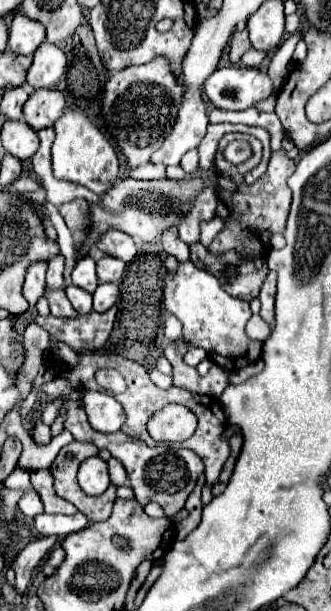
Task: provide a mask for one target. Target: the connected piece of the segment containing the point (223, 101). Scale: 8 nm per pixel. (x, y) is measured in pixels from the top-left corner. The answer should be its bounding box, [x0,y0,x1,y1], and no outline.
[203,66,277,110]

